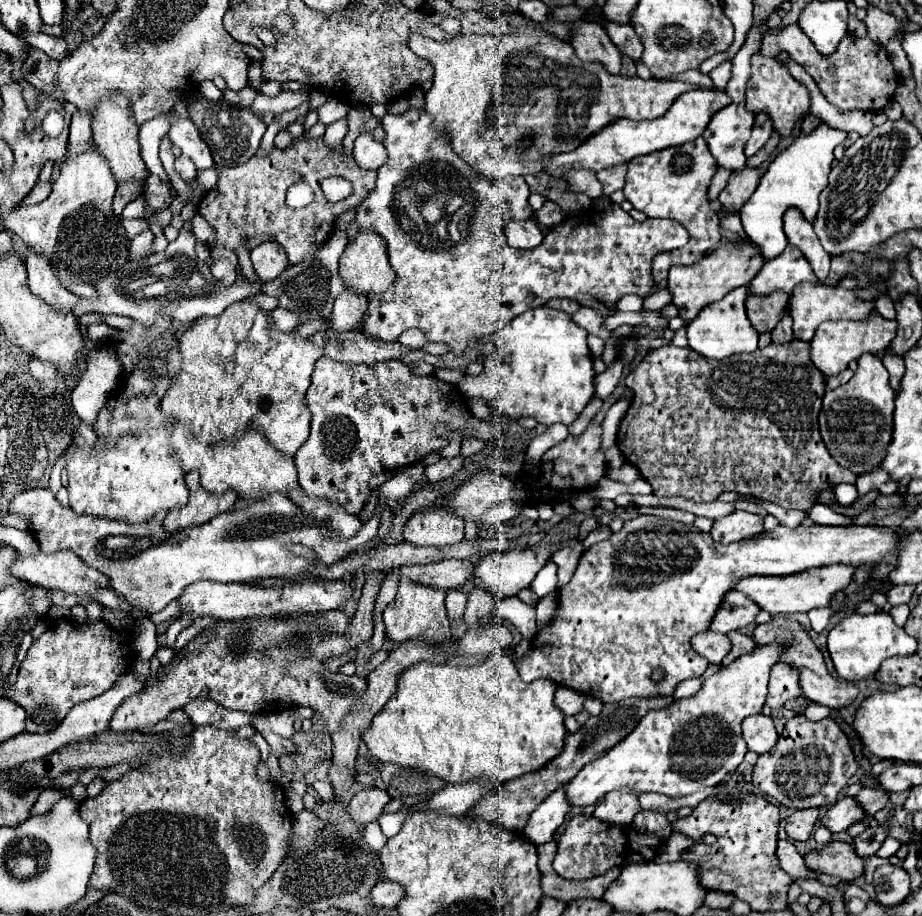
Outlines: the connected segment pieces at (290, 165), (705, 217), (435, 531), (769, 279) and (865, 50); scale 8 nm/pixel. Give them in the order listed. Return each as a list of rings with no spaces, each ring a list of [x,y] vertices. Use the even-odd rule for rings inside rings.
[[[300,136],[294,140],[292,146],[284,150],[272,148],[266,156],[258,152],[246,164],[216,168],[216,172],[218,172],[216,188],[210,190],[200,200],[198,206],[198,212],[216,232],[216,244],[210,250],[214,250],[216,254],[222,250],[234,252],[240,244],[250,244],[250,242],[256,244],[254,242],[256,238],[276,240],[286,248],[290,264],[300,264],[308,256],[316,254],[330,240],[336,218],[346,210],[358,206],[376,184],[374,170],[362,170],[352,156],[346,160],[344,146],[332,150],[326,146],[322,136],[320,138]],[[330,176],[342,176],[352,182],[352,194],[342,202],[336,204],[326,202],[320,190],[320,182]],[[296,182],[306,182],[314,190],[320,190],[320,196],[314,196],[314,200],[308,206],[304,206],[304,210],[294,210],[286,204],[286,192]]]
[[[704,138],[680,148],[668,148],[664,152],[654,152],[628,162],[626,184],[622,188],[626,200],[648,218],[670,218],[680,222],[690,234],[690,240],[684,248],[678,248],[674,254],[654,260],[656,282],[666,280],[668,268],[672,266],[696,264],[714,244],[720,242],[720,218],[716,212],[712,212],[708,202],[708,186],[716,168],[716,158],[710,154]]]
[[[444,508],[420,510],[404,526],[404,540],[416,546],[448,546],[462,542],[462,538],[464,518]]]
[[[788,244],[780,256],[768,260],[760,268],[760,272],[750,282],[750,292],[756,296],[766,296],[774,290],[790,294],[794,286],[800,282],[816,284],[816,276],[808,266],[808,260],[802,256],[802,252],[796,246]]]
[[[790,24],[782,30],[764,34],[760,54],[776,58],[780,52],[786,52],[790,58],[794,58],[814,78],[826,100],[842,112],[882,110],[892,100],[898,88],[898,76],[885,47],[872,42],[868,36],[866,38],[846,36],[834,54],[820,56],[820,52],[814,48],[808,36],[798,28],[798,24]]]

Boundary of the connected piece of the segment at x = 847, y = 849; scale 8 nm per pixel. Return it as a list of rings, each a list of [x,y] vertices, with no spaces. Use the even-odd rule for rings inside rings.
[[[828,842],[820,852],[806,854],[804,860],[810,868],[838,876],[848,882],[864,874],[864,860],[856,856],[852,844],[846,842]]]

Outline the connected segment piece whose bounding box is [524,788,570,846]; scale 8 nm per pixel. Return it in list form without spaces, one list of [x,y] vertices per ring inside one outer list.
[[[558,788],[530,814],[524,826],[524,836],[528,836],[528,840],[532,840],[532,844],[536,846],[550,842],[556,828],[564,822],[564,816],[568,814],[568,810],[570,810],[570,804],[566,802],[564,790]]]

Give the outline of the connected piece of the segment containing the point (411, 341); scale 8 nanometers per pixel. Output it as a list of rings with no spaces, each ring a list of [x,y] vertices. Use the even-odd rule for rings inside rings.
[[[414,328],[414,330],[406,330],[404,334],[400,334],[400,344],[404,344],[406,348],[424,348],[428,344],[428,336],[424,330]]]

